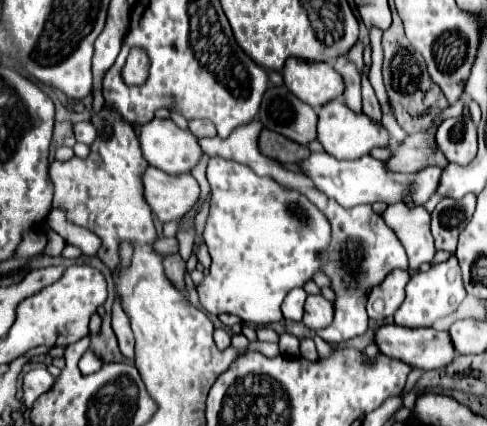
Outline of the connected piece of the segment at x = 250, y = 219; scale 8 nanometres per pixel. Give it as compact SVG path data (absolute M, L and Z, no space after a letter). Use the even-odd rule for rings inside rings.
M213 156L207 166L211 184L211 210L205 224L205 244L213 258L209 274L197 284L201 306L209 314L235 314L247 324L271 324L283 318L281 302L293 288L303 288L315 272L321 272L319 252L331 242L331 224L307 198L295 190L283 190L275 180L253 174L249 166Z

